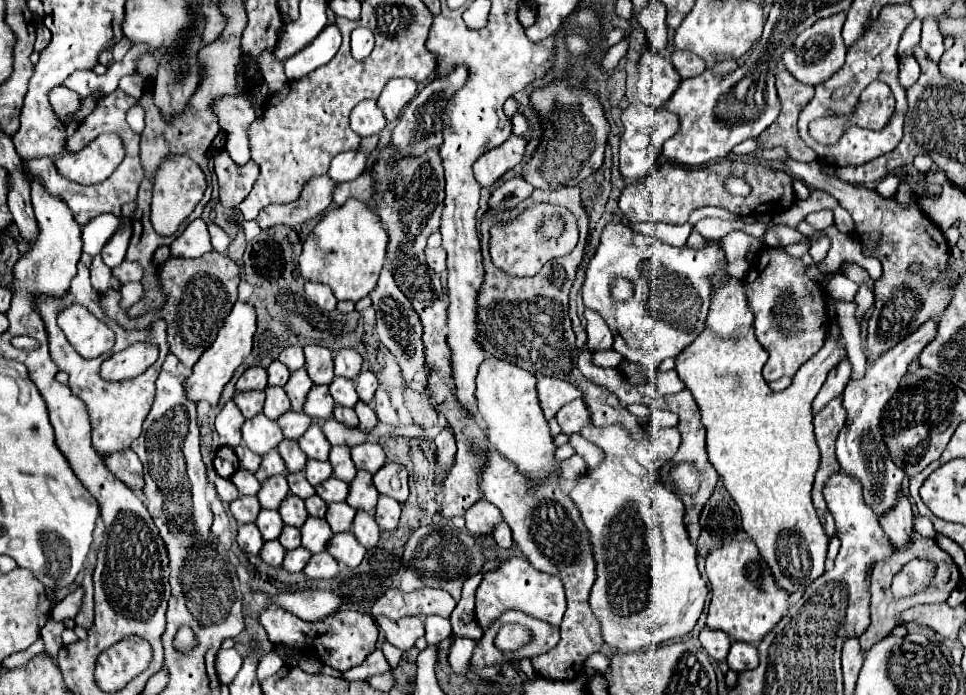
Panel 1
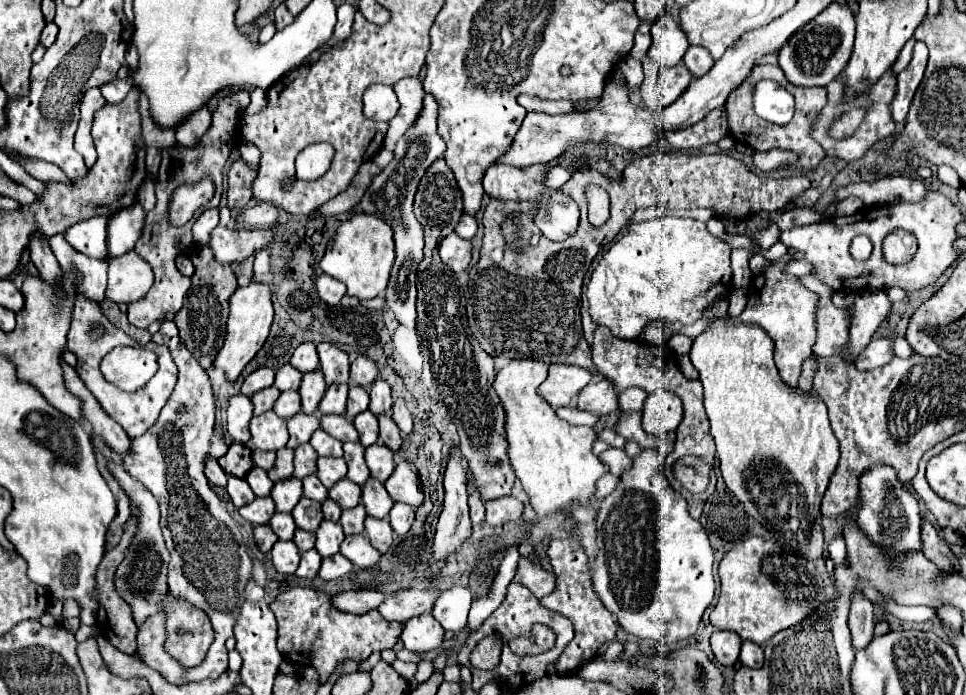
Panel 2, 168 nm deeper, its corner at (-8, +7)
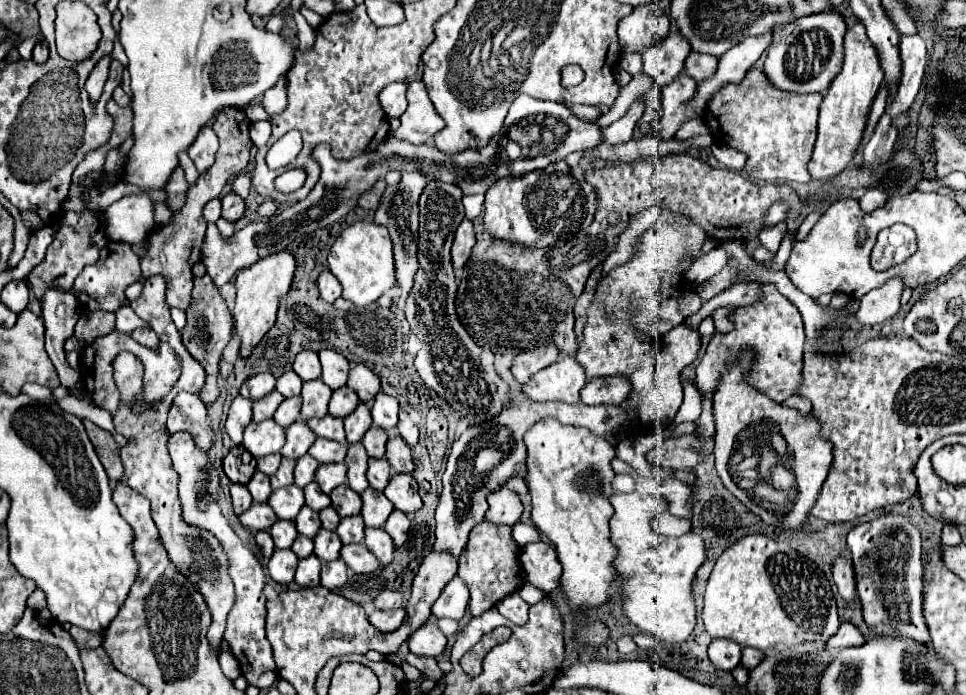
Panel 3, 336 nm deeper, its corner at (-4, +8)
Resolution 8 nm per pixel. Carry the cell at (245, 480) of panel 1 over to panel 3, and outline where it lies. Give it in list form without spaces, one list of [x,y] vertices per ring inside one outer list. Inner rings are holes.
[[[255,471],[255,475],[253,475],[251,481],[247,483],[247,489],[251,491],[251,495],[253,495],[253,499],[255,499],[257,503],[265,503],[267,497],[269,497],[269,493],[271,493],[269,477],[263,475],[263,473],[259,473],[259,471]]]

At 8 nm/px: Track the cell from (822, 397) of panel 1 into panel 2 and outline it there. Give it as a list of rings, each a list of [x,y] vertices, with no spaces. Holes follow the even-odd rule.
[[[885,290],[879,292],[865,292],[863,296],[855,296],[855,312],[851,320],[851,344],[847,346],[845,360],[853,364],[851,356],[861,352],[861,346],[869,344],[879,324],[887,318],[891,310],[891,302]]]

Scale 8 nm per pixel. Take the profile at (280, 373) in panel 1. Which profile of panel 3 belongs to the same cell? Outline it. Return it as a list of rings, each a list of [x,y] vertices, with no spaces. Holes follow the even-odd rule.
[[[285,371],[285,373],[277,379],[275,389],[277,389],[283,397],[293,397],[293,395],[299,395],[299,393],[301,393],[301,385],[303,385],[303,381],[299,379],[299,375],[295,375],[293,371]]]

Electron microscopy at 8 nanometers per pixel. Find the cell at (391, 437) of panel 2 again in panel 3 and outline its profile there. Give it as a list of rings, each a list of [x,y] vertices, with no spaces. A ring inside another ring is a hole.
[[[389,435],[385,459],[391,463],[391,467],[397,473],[413,473],[415,469],[413,459],[411,459],[411,447],[407,447],[407,443],[403,443],[399,435]]]

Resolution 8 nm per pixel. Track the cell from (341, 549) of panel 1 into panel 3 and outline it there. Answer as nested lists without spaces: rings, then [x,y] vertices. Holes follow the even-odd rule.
[[[363,543],[355,545],[343,545],[341,549],[341,559],[359,575],[367,575],[373,573],[379,567],[379,559],[375,559],[375,555],[371,555],[371,551],[367,551],[367,547]]]

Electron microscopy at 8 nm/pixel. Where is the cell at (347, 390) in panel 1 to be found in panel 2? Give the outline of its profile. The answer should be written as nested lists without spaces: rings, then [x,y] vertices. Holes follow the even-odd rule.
[[[353,384],[349,386],[349,400],[347,400],[347,410],[345,418],[353,420],[357,414],[365,412],[369,408],[369,394],[365,388],[355,388]]]

